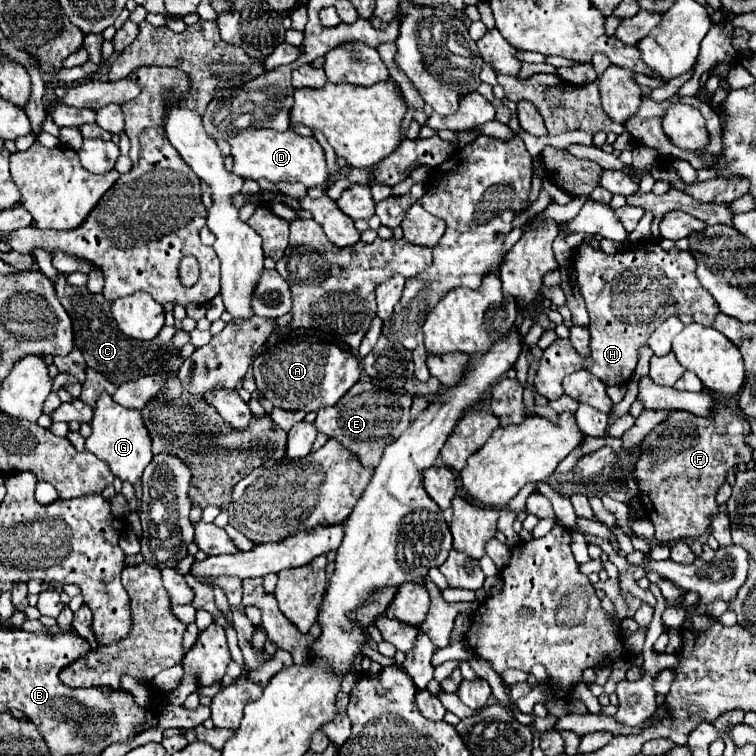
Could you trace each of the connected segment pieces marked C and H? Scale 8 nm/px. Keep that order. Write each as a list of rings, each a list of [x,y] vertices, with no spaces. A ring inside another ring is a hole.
[[[57,273],[55,281],[57,299],[73,319],[73,333],[75,333],[75,347],[81,349],[85,355],[85,361],[91,369],[105,375],[115,385],[155,375],[155,373],[171,373],[177,375],[179,367],[183,365],[181,347],[173,347],[171,343],[159,343],[159,341],[135,341],[119,331],[115,325],[115,319],[111,315],[111,303],[103,297],[103,293],[91,293],[87,287],[73,287],[67,283],[65,273]]]
[[[581,243],[573,251],[571,261],[575,281],[591,317],[591,357],[583,359],[569,341],[559,339],[543,351],[535,375],[535,387],[549,401],[563,395],[563,377],[579,369],[591,371],[605,385],[625,385],[635,371],[639,347],[647,345],[649,335],[667,317],[679,317],[685,325],[699,323],[703,327],[711,327],[719,315],[717,301],[695,275],[697,261],[691,251],[679,251],[677,247],[665,251],[659,243],[655,243],[653,249],[631,247],[615,255],[607,255],[589,243]]]

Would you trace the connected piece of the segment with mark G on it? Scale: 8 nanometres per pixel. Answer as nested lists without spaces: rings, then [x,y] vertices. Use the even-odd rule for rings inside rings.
[[[101,393],[95,407],[93,421],[91,421],[91,429],[93,433],[87,439],[87,451],[91,451],[101,461],[105,461],[115,477],[119,477],[121,481],[129,481],[135,487],[135,491],[141,493],[143,469],[153,459],[151,437],[141,419],[141,411],[123,409],[121,405],[115,405],[115,401],[111,401],[111,395]]]

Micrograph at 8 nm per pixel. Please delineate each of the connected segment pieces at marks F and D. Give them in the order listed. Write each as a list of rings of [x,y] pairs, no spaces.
[[[715,403],[711,417],[695,417],[687,411],[671,411],[665,421],[641,443],[641,457],[637,461],[637,487],[643,509],[655,525],[655,539],[661,543],[683,537],[701,537],[709,527],[709,517],[719,513],[715,495],[725,483],[731,467],[751,461],[751,447],[745,443],[749,423],[735,415],[729,405]]]
[[[245,129],[231,139],[231,155],[235,159],[233,173],[249,179],[267,179],[271,183],[301,181],[305,187],[317,187],[325,183],[329,171],[325,161],[325,151],[315,137],[301,137],[287,129],[283,133],[273,129]]]

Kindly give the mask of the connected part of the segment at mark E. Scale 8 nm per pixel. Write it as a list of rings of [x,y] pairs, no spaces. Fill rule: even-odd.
[[[359,381],[351,391],[347,391],[347,397],[343,397],[339,405],[333,407],[321,405],[317,411],[315,425],[319,433],[339,439],[343,447],[355,453],[363,465],[377,467],[383,457],[383,449],[389,443],[393,443],[403,431],[407,431],[409,417],[411,417],[411,395],[391,393],[387,389],[377,389],[373,383]]]

